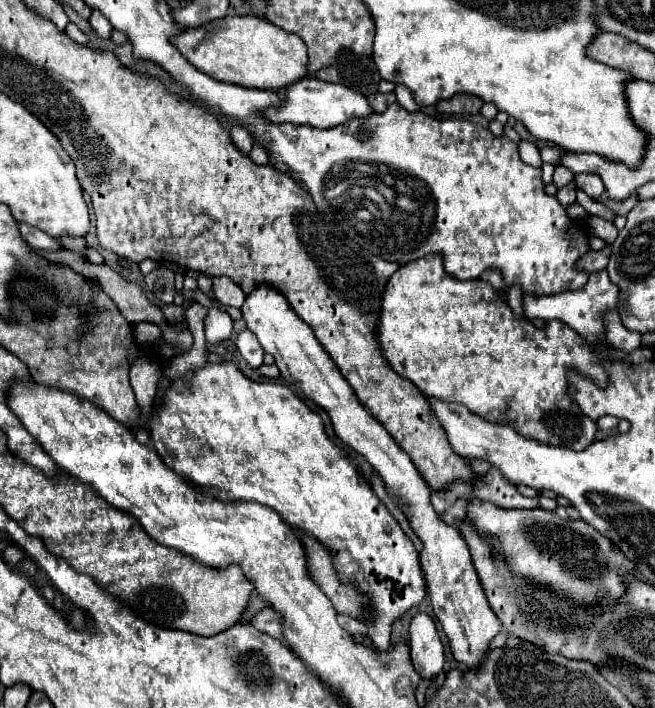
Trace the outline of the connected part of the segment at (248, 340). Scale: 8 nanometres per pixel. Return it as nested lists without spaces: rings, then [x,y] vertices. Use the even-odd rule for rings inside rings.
[[[245,329],[245,331],[241,331],[241,333],[237,335],[235,345],[237,345],[239,353],[243,355],[243,359],[245,359],[251,367],[261,367],[261,365],[263,365],[263,355],[265,355],[265,351],[263,351],[263,347],[259,345],[257,337],[255,337],[249,329]]]

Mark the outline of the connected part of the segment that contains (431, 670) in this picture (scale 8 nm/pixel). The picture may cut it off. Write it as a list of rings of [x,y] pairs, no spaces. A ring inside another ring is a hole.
[[[419,613],[409,627],[411,663],[421,679],[435,679],[443,669],[443,645],[435,631],[435,623],[429,615]]]

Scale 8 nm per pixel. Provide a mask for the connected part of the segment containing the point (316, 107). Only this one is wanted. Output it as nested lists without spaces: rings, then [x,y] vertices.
[[[315,77],[299,79],[297,83],[293,83],[293,87],[287,87],[285,91],[279,93],[283,95],[281,107],[269,107],[269,111],[265,111],[265,117],[271,123],[295,123],[295,125],[313,125],[327,129],[327,127],[337,127],[353,117],[365,117],[373,113],[367,99],[361,93],[341,83],[327,83]]]

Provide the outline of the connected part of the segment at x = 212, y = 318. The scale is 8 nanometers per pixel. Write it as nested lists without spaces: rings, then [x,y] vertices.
[[[211,309],[205,317],[205,337],[209,343],[221,343],[231,337],[233,319],[219,309]]]

